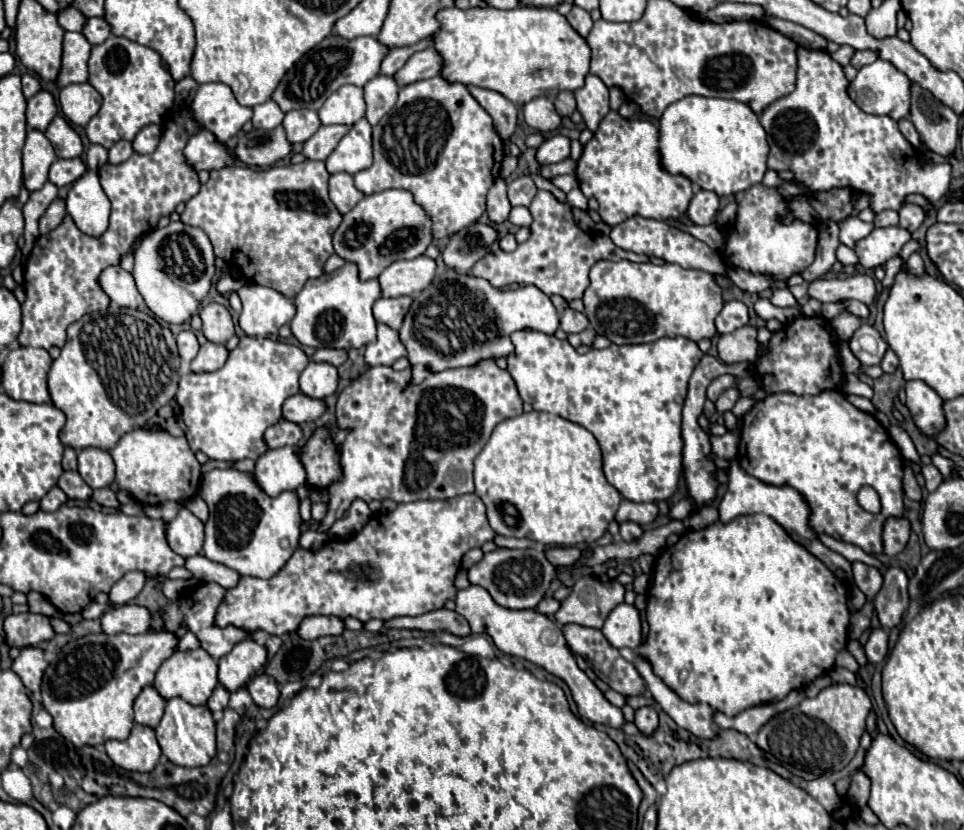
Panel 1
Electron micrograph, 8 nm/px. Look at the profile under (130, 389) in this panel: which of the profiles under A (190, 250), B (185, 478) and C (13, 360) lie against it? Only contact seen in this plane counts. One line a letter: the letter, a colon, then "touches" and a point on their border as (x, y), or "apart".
A: touches (162, 323)
B: touches (126, 433)
C: touches (46, 381)

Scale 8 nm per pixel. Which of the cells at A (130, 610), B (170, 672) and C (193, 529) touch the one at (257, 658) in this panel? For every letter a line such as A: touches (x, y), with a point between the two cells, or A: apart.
A: apart
B: touches (216, 672)
C: apart

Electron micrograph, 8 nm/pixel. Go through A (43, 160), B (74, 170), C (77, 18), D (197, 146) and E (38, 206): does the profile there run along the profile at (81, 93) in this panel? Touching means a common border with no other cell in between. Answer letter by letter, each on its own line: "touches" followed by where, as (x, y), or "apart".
A: apart
B: apart
C: apart
D: apart
E: apart

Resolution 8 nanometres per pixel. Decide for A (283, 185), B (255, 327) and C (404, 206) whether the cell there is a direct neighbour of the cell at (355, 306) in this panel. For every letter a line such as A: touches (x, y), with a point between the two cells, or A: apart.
A: touches (305, 283)
B: touches (295, 311)
C: touches (358, 272)

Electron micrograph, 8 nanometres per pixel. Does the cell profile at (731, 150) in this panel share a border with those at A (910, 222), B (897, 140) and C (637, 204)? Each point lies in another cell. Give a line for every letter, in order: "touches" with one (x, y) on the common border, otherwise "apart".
A: apart
B: touches (766, 139)
C: touches (660, 161)

